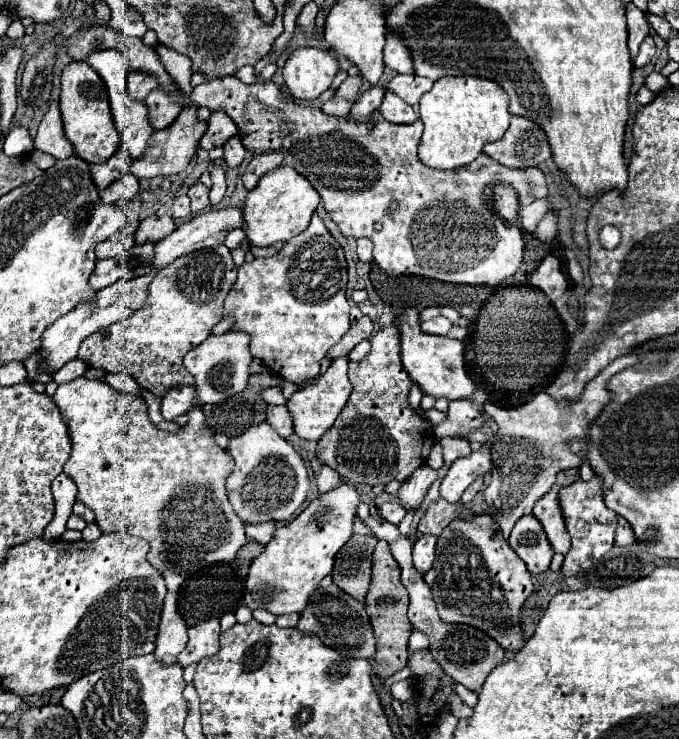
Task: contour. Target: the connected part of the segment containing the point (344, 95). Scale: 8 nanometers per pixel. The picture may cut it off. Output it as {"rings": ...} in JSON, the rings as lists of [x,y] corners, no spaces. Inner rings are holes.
{"rings":[[[358,75],[358,77],[348,77],[348,79],[336,89],[334,97],[338,97],[338,99],[348,99],[348,101],[354,103],[354,101],[358,99],[360,89],[362,89],[362,79],[360,79],[360,75]]]}

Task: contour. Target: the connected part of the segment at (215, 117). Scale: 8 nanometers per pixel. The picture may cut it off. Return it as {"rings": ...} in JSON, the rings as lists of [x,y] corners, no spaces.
{"rings":[[[224,111],[212,113],[206,123],[208,123],[208,129],[200,139],[200,147],[206,149],[206,151],[212,149],[212,147],[224,145],[224,141],[228,137],[236,135],[236,125],[232,123],[232,119],[228,115],[224,115]]]}

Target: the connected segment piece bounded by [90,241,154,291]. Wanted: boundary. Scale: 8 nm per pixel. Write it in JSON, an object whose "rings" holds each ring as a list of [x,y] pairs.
{"rings":[[[152,243],[134,245],[130,251],[124,251],[118,257],[98,261],[96,269],[90,275],[90,287],[94,291],[100,291],[120,279],[132,279],[136,275],[144,275],[148,271],[148,263],[152,263]]]}

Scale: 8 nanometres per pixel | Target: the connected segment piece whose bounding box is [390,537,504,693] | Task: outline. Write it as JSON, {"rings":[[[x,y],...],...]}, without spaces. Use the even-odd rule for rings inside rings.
{"rings":[[[400,537],[396,543],[390,543],[390,549],[392,549],[392,555],[402,569],[402,583],[410,593],[408,619],[410,619],[412,627],[416,631],[422,631],[430,639],[430,653],[432,653],[434,661],[444,669],[444,673],[450,675],[456,683],[462,683],[466,689],[478,693],[482,689],[486,677],[490,675],[490,671],[502,663],[504,649],[500,649],[494,639],[488,639],[488,635],[484,635],[484,631],[480,631],[476,627],[444,623],[436,615],[436,607],[432,605],[432,591],[428,591],[428,585],[424,585],[422,575],[416,571],[414,563],[412,563],[410,541],[406,537]]]}

